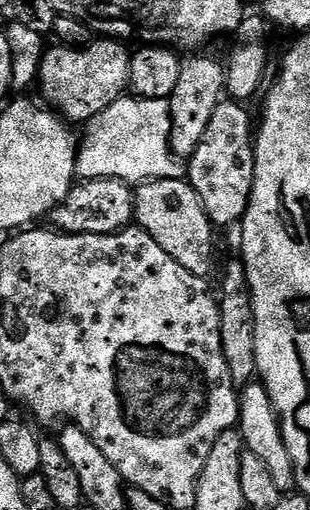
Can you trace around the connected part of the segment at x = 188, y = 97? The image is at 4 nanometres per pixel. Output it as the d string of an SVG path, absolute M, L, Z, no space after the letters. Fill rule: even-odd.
M193 54L186 57L181 64L179 81L175 91L169 98L171 108L171 148L179 160L188 160L203 140L203 133L207 132L208 121L211 120L215 108L224 99L226 88L226 67L204 54Z

